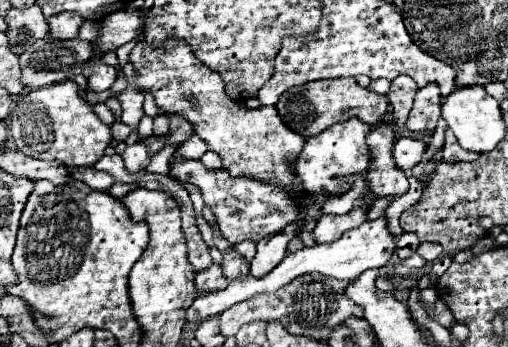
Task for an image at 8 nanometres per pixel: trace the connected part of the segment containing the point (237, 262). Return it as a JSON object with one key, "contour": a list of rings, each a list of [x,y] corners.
{"contour":[[[232,245],[228,251],[224,251],[222,269],[224,269],[224,275],[226,275],[228,279],[242,277],[242,273],[248,273],[248,261],[246,261],[246,259],[236,251],[236,247]]]}

